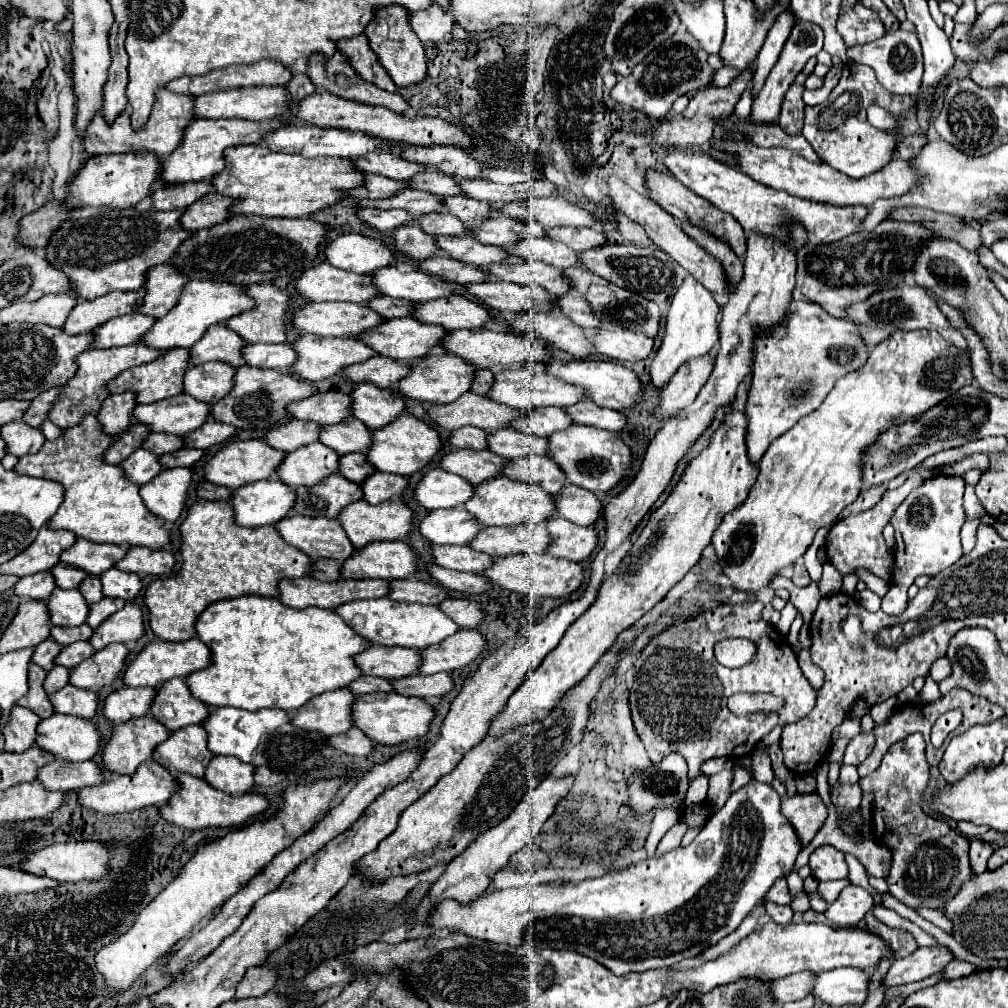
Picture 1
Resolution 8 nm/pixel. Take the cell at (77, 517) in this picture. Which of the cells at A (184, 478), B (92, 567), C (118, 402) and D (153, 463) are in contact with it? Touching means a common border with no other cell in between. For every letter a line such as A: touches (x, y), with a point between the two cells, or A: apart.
A: touches (149, 509)
B: touches (102, 542)
C: touches (103, 429)
D: touches (127, 476)

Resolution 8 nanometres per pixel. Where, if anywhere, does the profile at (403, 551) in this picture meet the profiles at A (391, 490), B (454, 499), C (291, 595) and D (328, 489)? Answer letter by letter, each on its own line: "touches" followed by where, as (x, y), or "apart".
A: apart
B: apart
C: touches (367, 579)
D: apart

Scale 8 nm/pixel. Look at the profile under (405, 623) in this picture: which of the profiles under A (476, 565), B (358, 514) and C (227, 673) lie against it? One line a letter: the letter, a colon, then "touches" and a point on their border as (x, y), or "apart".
A: apart
B: apart
C: touches (351, 626)

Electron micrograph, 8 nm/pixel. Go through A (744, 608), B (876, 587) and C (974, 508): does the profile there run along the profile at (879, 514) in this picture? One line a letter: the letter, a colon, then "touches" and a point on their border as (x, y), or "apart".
A: apart
B: touches (872, 573)
C: apart

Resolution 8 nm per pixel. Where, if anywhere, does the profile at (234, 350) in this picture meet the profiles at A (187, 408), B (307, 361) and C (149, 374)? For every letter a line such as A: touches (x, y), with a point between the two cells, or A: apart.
A: apart
B: apart
C: touches (190, 357)

